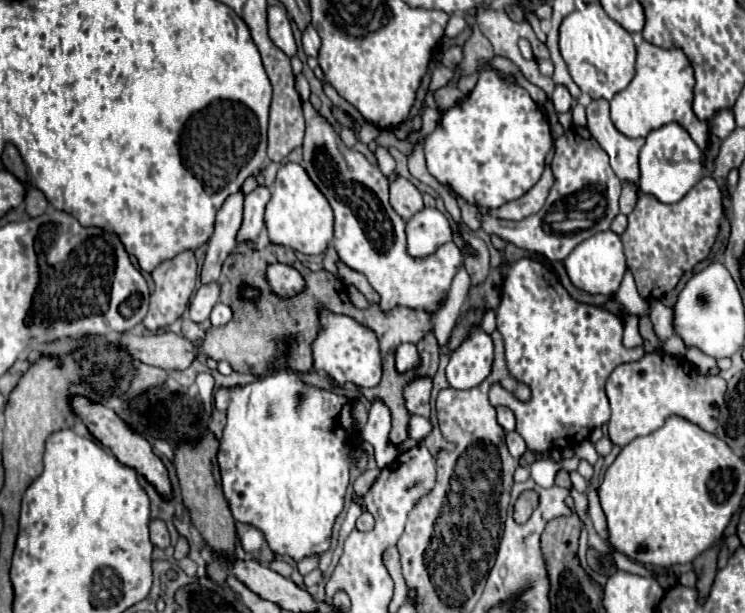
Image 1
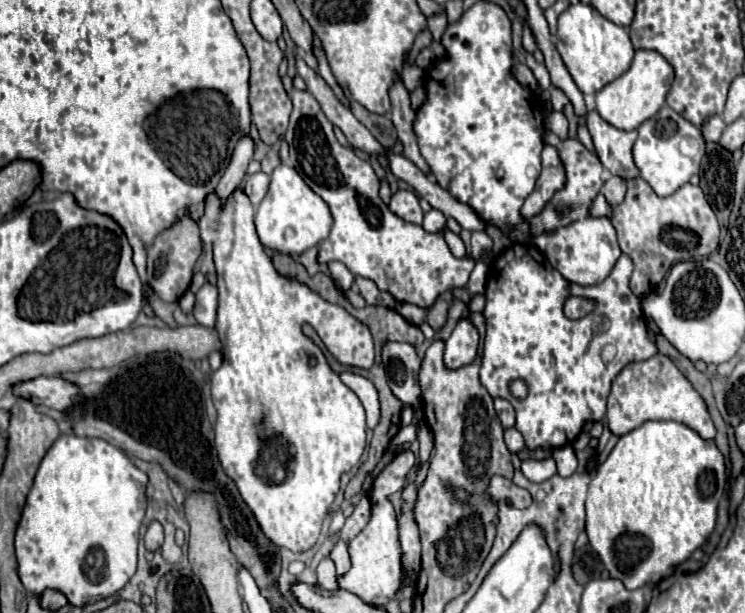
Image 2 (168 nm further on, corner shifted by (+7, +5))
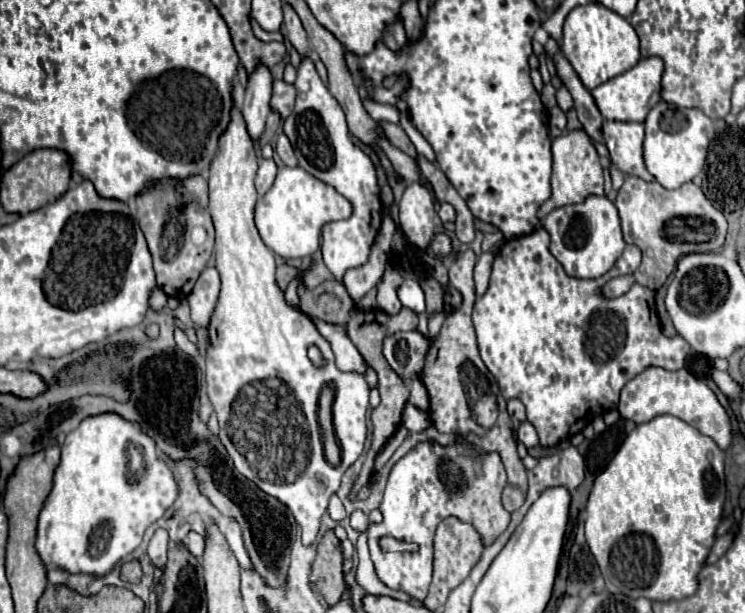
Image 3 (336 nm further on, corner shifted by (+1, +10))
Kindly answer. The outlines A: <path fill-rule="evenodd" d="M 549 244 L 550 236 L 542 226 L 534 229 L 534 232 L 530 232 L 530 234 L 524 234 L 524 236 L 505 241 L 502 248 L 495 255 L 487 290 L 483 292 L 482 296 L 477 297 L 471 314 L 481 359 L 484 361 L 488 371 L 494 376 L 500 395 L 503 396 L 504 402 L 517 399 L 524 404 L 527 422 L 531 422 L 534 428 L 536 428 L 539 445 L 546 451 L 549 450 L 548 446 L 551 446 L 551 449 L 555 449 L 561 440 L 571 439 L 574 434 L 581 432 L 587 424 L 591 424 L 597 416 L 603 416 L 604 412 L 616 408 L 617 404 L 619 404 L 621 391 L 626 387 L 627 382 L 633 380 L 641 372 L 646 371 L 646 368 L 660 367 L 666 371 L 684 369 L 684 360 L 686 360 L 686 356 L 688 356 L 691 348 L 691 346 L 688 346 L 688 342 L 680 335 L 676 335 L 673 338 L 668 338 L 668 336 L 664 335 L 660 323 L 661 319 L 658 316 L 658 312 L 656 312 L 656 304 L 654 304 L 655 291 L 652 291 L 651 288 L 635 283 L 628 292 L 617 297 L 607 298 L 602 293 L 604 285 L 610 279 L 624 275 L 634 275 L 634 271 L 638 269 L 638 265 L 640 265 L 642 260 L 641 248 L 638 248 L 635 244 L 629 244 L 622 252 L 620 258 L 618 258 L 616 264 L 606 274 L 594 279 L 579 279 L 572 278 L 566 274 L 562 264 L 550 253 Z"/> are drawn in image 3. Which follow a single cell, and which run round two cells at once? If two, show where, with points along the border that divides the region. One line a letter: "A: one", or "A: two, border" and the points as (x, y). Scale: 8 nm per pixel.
A: one

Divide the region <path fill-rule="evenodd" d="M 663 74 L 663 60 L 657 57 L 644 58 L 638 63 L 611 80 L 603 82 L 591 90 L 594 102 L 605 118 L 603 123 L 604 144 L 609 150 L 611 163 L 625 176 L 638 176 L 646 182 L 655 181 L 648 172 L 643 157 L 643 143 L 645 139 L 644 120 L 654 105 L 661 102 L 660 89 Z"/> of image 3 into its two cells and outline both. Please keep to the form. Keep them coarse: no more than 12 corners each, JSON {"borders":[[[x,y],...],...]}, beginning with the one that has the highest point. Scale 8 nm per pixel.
{"borders":[[[644,58],[591,90],[605,121],[644,122],[663,60]],[[604,121],[611,163],[655,181],[643,157],[643,122]]]}

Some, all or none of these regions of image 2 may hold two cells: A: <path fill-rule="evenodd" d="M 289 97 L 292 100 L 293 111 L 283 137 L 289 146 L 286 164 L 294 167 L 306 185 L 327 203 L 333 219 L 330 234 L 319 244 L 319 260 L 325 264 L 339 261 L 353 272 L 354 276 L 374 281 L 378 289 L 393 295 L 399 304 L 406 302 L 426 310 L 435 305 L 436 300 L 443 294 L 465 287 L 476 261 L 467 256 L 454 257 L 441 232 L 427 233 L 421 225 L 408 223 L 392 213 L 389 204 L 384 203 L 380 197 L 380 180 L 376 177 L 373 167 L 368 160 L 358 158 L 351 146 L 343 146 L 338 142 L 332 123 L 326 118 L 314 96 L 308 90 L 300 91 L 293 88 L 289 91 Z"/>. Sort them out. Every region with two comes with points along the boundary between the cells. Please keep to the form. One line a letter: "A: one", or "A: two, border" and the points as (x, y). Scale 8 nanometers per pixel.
A: one

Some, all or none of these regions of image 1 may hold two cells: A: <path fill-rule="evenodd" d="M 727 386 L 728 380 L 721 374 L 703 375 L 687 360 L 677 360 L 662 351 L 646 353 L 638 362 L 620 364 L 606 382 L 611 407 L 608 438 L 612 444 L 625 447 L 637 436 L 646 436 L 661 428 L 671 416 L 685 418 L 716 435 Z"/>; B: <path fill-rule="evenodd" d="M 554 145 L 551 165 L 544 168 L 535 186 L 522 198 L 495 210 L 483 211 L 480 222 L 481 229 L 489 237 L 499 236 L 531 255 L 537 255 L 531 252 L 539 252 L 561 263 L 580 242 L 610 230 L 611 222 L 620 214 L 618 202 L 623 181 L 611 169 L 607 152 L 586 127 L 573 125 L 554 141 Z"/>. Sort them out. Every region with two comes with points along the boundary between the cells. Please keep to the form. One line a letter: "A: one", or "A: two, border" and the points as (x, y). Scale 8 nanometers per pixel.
A: one
B: two, border (550, 165), (553, 181), (543, 205), (535, 213), (520, 220), (511, 220), (485, 211)

